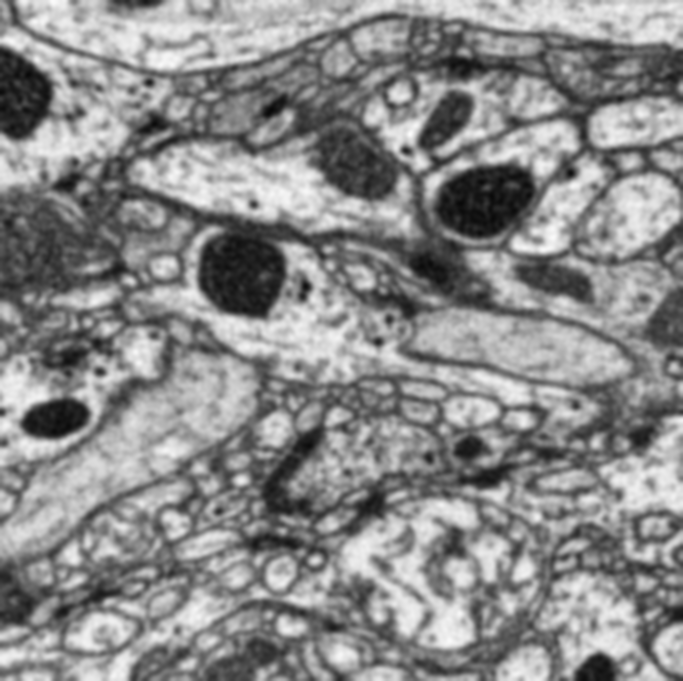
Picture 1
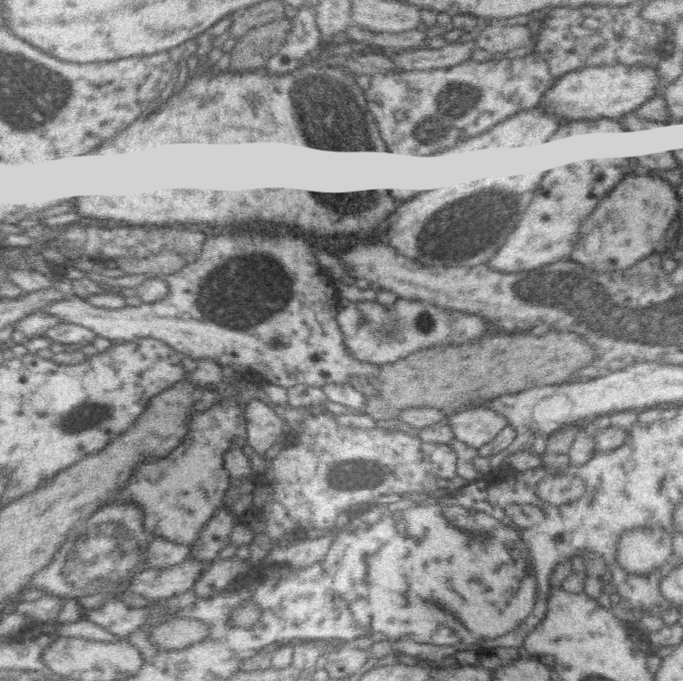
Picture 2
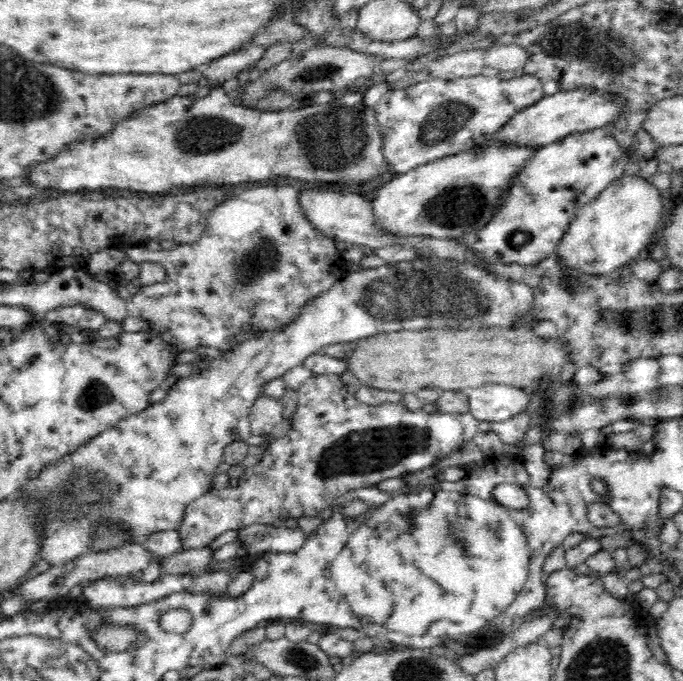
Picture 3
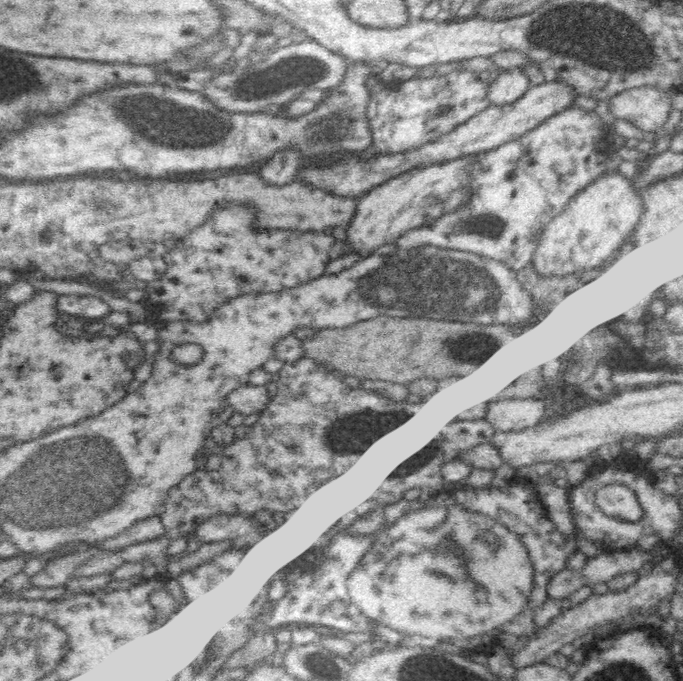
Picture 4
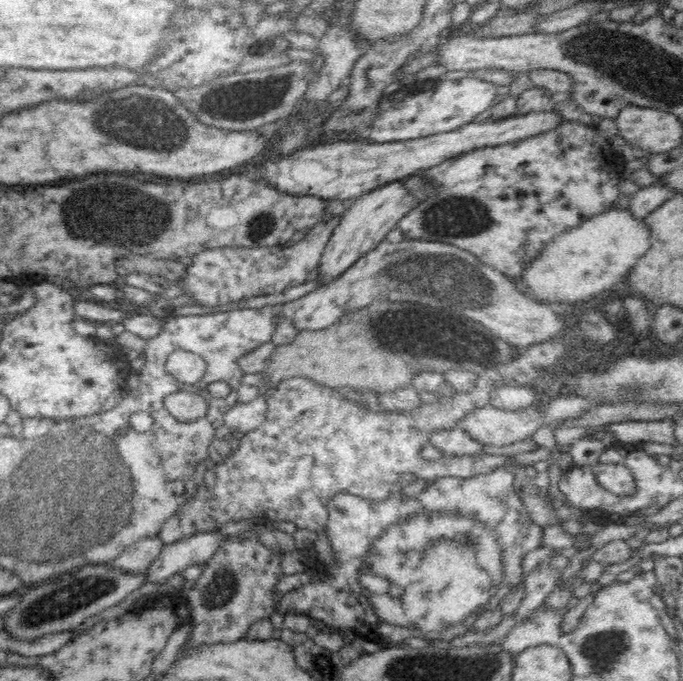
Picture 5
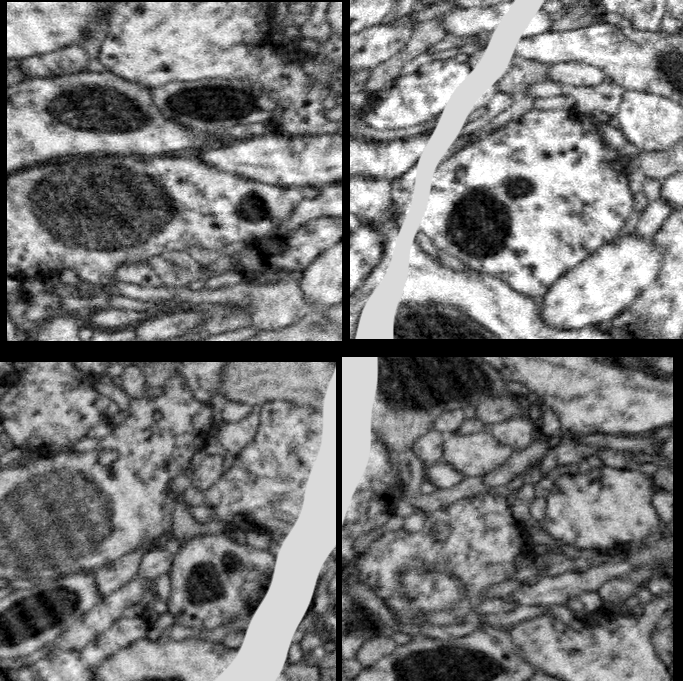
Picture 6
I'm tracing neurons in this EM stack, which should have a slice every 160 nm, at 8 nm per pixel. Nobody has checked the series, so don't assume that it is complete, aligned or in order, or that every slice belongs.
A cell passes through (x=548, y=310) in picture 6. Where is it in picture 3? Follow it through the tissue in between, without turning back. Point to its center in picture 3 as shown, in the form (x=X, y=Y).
(x=615, y=227)

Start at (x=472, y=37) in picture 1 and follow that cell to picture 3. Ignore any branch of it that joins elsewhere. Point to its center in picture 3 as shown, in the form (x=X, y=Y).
(x=505, y=57)

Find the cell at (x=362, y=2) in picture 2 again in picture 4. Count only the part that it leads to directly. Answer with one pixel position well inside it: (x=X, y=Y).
(x=382, y=8)

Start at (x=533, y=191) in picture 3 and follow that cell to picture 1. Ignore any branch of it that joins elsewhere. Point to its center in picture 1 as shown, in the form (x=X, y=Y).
(x=549, y=232)

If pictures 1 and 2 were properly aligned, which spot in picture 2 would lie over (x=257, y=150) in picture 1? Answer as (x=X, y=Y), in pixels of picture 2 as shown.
(x=251, y=111)

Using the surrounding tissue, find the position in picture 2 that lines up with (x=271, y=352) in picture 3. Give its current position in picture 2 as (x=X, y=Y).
(x=272, y=367)

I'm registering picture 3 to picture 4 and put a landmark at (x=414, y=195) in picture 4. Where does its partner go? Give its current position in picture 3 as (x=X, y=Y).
(x=418, y=201)

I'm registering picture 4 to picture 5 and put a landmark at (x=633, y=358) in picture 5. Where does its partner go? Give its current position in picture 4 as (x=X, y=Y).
(x=642, y=371)

